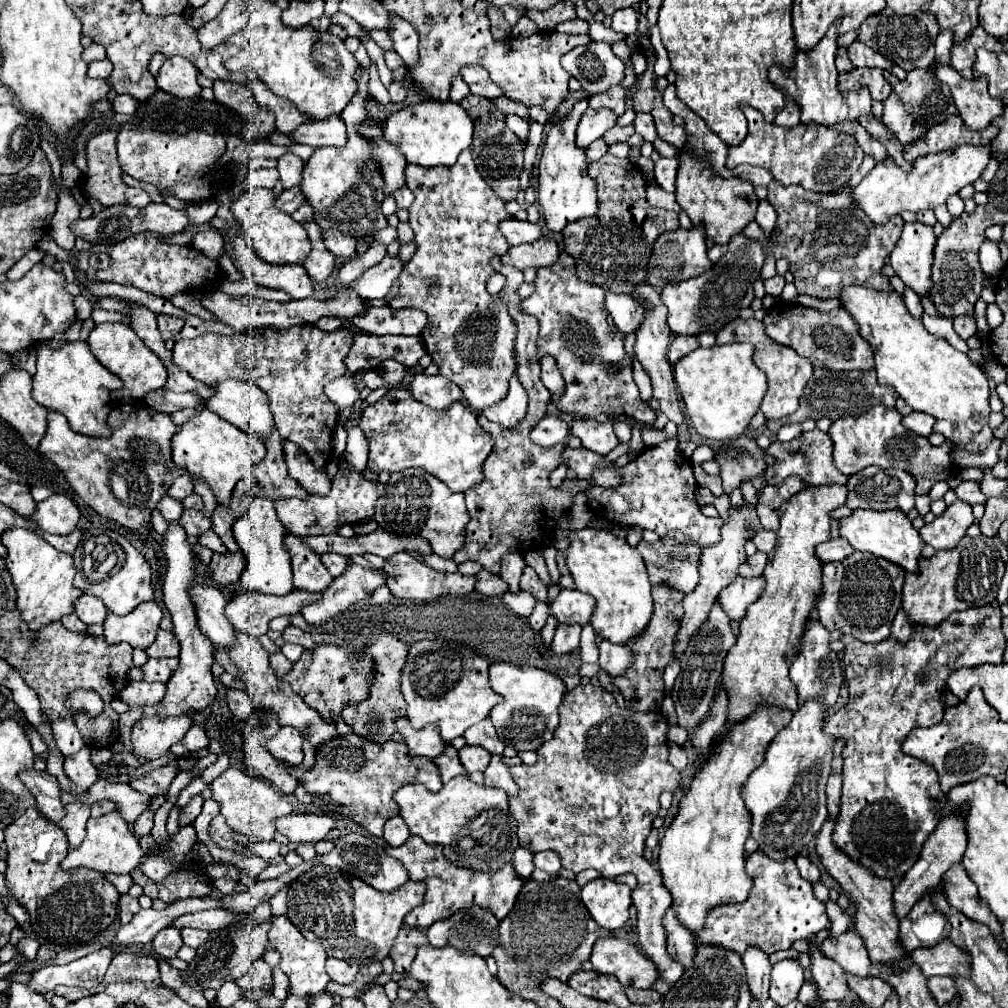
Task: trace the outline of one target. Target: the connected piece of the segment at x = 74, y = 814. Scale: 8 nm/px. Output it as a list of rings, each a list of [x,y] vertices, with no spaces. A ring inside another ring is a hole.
[[[67,804],[65,818],[59,822],[59,828],[65,832],[69,840],[69,848],[77,848],[85,838],[85,824],[89,820],[87,804]]]

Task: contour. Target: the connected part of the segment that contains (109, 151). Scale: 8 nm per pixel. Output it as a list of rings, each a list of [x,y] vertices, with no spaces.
[[[103,130],[87,144],[87,174],[81,180],[81,190],[87,198],[97,198],[105,208],[123,204],[127,184],[121,180],[117,160],[117,130]]]

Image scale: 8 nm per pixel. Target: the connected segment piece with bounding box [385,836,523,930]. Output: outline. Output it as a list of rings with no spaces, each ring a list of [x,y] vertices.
[[[411,836],[405,844],[401,844],[399,848],[391,848],[387,846],[385,852],[397,860],[403,862],[403,866],[409,870],[411,880],[415,882],[425,882],[427,892],[425,892],[425,902],[415,908],[415,912],[409,912],[405,916],[405,926],[409,928],[417,928],[417,930],[425,930],[431,924],[439,922],[439,920],[447,920],[451,918],[455,912],[459,910],[467,910],[471,906],[479,906],[487,912],[491,912],[497,920],[503,920],[509,910],[515,904],[515,898],[523,886],[523,880],[519,880],[513,872],[513,866],[507,864],[505,868],[501,868],[499,872],[473,872],[473,870],[465,870],[465,868],[457,868],[453,866],[441,852],[441,846],[433,846],[423,842],[419,836]]]

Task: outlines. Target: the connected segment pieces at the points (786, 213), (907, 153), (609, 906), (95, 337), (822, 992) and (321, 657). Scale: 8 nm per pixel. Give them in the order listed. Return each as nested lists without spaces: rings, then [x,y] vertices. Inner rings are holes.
[[[771,180],[767,184],[767,192],[769,192],[767,194],[769,204],[777,212],[777,226],[775,226],[777,234],[765,234],[757,222],[751,222],[743,232],[747,238],[759,240],[763,244],[765,256],[773,254],[773,258],[785,258],[789,262],[789,270],[795,276],[797,294],[807,294],[811,298],[823,298],[823,300],[839,298],[839,292],[843,290],[843,286],[851,286],[851,284],[869,286],[883,292],[893,292],[893,286],[889,278],[881,272],[881,268],[885,266],[885,258],[891,254],[891,248],[895,248],[899,240],[899,232],[903,228],[901,216],[893,216],[883,226],[871,224],[871,220],[853,206],[851,190],[845,190],[839,194],[815,194],[815,192],[807,192],[801,186],[783,186],[777,180]],[[769,242],[773,242],[775,248],[769,250],[767,248]]]
[[[951,116],[951,118],[947,118],[947,122],[935,124],[933,128],[929,128],[921,140],[907,146],[903,150],[903,156],[907,162],[915,162],[919,156],[951,150],[961,144],[985,146],[985,144],[991,144],[995,140],[995,136],[997,136],[997,126],[993,126],[993,124],[981,132],[971,132],[963,126],[959,116]]]
[[[597,878],[583,886],[583,904],[599,926],[617,930],[629,920],[631,888],[609,878]]]
[[[99,324],[91,330],[89,340],[87,340],[91,352],[95,354],[95,358],[113,374],[117,374],[123,380],[123,388],[121,388],[121,396],[131,398],[131,400],[141,400],[147,392],[163,388],[163,384],[167,382],[167,370],[161,364],[161,360],[141,342],[141,338],[125,324]]]
[[[813,944],[813,952],[811,952],[811,964],[813,964],[813,978],[819,986],[819,998],[825,1000],[839,1000],[843,1004],[857,1004],[857,996],[851,992],[851,988],[847,988],[847,974],[841,970],[841,966],[823,956],[815,944]]]
[[[321,644],[311,652],[303,652],[303,656],[293,664],[293,670],[283,676],[281,682],[289,684],[305,700],[305,704],[331,720],[331,714],[339,714],[347,702],[361,702],[369,698],[371,670],[371,660],[367,656],[359,656],[357,650],[339,644]]]

